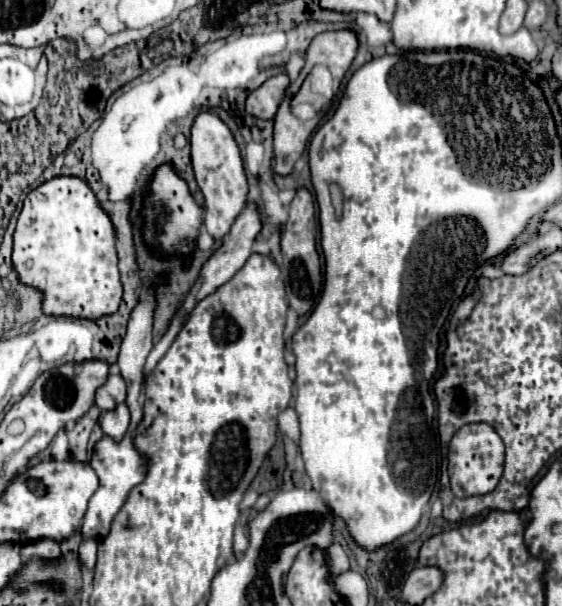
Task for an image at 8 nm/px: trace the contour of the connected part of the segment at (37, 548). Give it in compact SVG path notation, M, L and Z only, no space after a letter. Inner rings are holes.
M38 539L34 543L28 543L22 547L22 553L26 555L38 555L40 559L46 559L46 561L52 561L52 559L58 559L62 553L60 553L60 543L54 541L54 539Z

